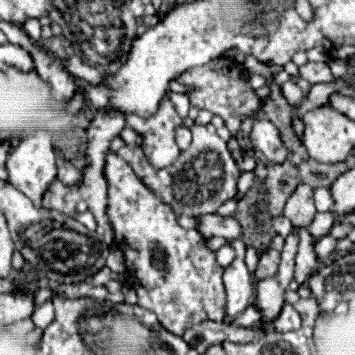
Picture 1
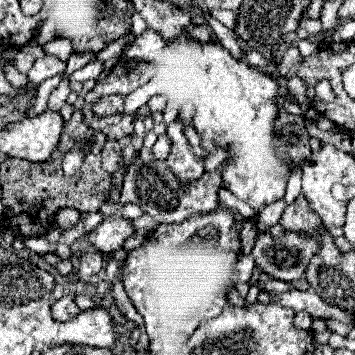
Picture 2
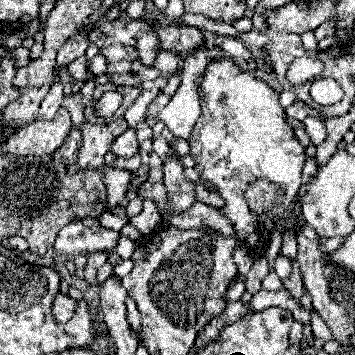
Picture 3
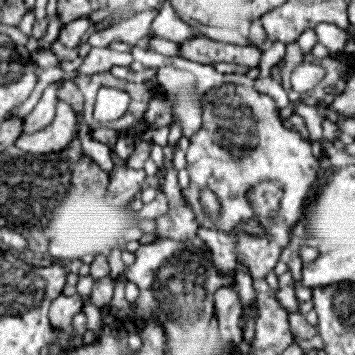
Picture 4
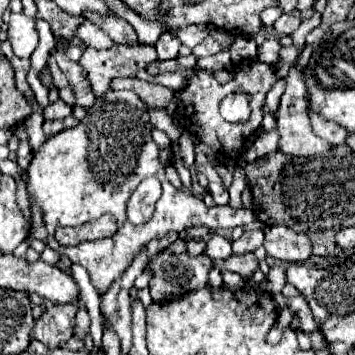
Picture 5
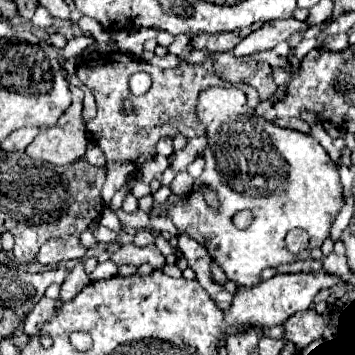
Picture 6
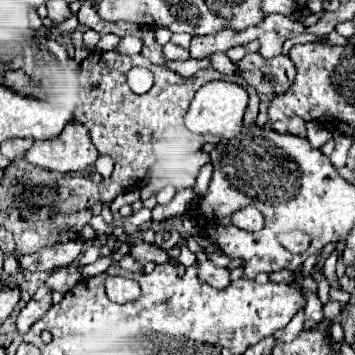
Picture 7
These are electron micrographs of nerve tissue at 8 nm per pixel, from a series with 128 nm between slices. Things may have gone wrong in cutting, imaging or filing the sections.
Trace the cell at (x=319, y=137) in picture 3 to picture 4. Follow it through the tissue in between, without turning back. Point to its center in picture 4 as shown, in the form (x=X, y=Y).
(x=338, y=159)

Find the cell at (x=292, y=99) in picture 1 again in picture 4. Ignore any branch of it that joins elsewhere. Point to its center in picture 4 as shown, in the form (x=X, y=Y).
(x=44, y=114)

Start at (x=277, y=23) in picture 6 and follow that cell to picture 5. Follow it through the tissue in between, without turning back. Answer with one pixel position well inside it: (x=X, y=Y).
(x=91, y=35)

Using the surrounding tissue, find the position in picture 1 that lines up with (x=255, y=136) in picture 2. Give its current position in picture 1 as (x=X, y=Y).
(x=99, y=136)

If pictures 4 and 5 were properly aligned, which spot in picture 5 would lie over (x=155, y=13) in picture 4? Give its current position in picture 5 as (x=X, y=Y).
(x=199, y=13)

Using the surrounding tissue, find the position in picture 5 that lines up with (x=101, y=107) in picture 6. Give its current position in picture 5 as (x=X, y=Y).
(x=253, y=107)

